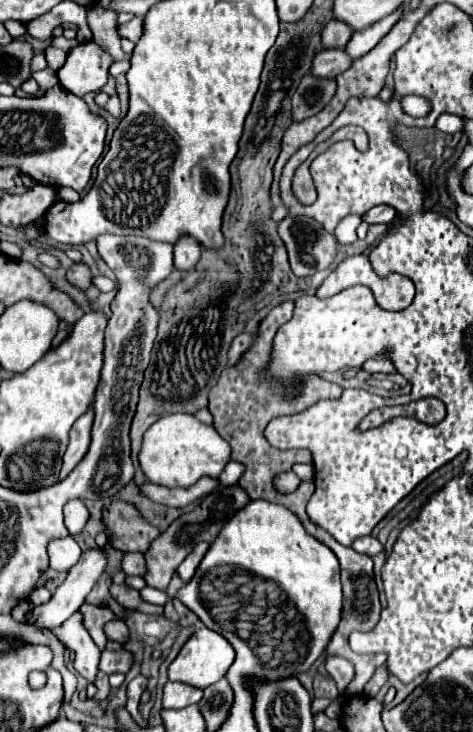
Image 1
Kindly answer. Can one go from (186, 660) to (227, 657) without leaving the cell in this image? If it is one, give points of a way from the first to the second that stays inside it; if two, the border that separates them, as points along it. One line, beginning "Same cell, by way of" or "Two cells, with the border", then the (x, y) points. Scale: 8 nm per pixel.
Same cell, by way of (206, 657)

